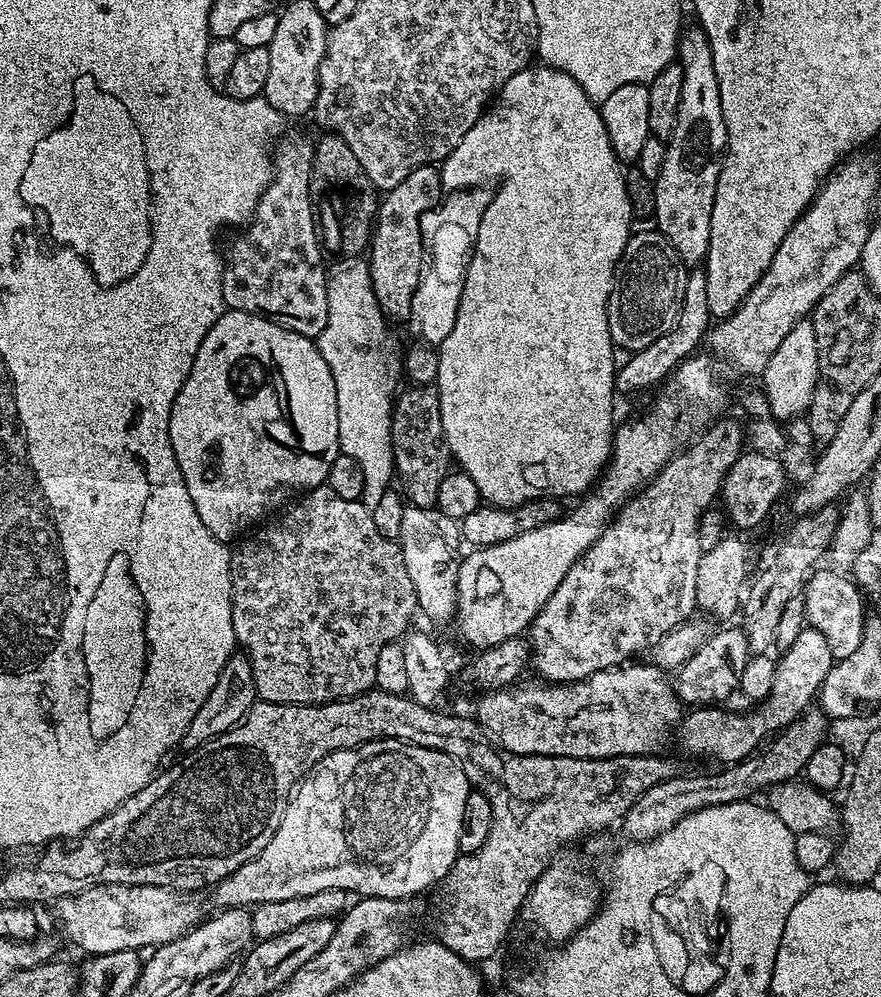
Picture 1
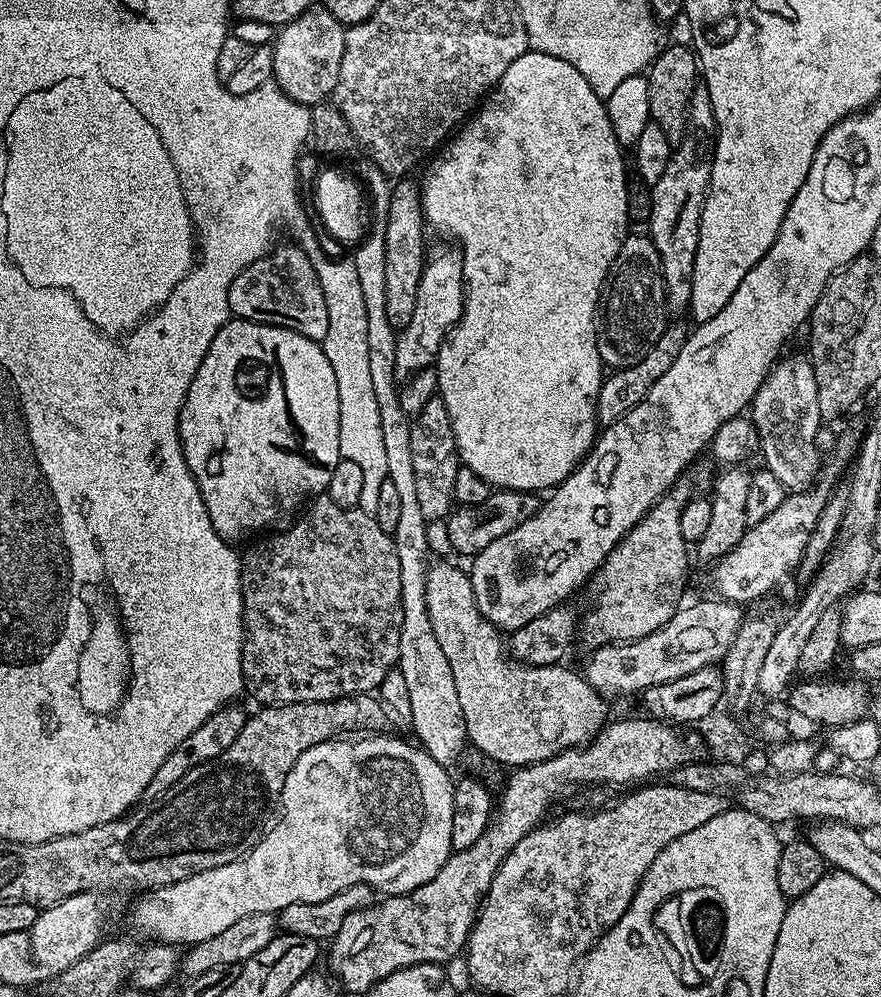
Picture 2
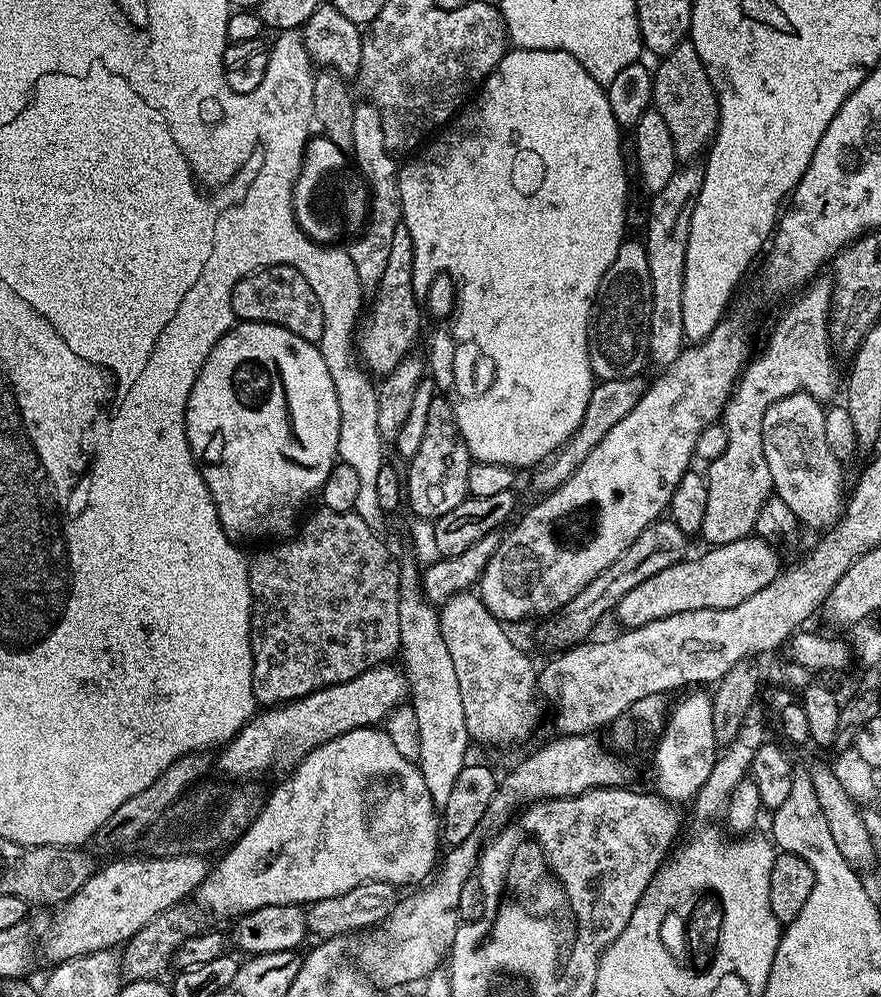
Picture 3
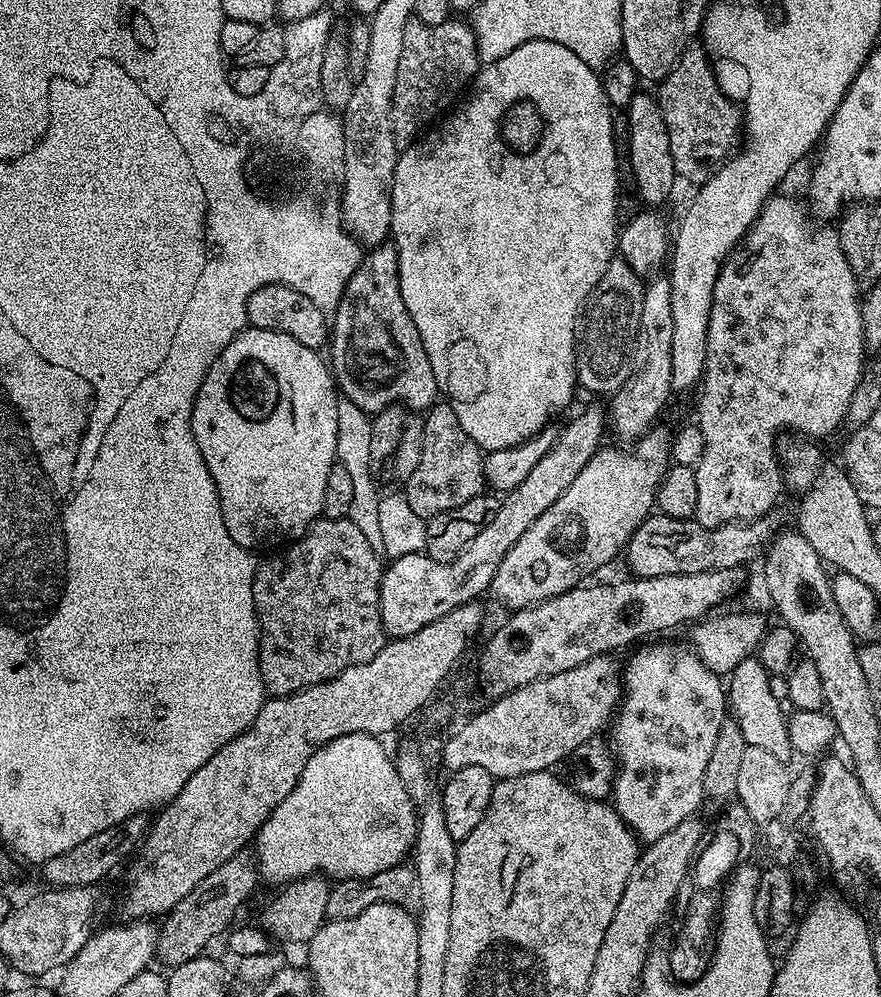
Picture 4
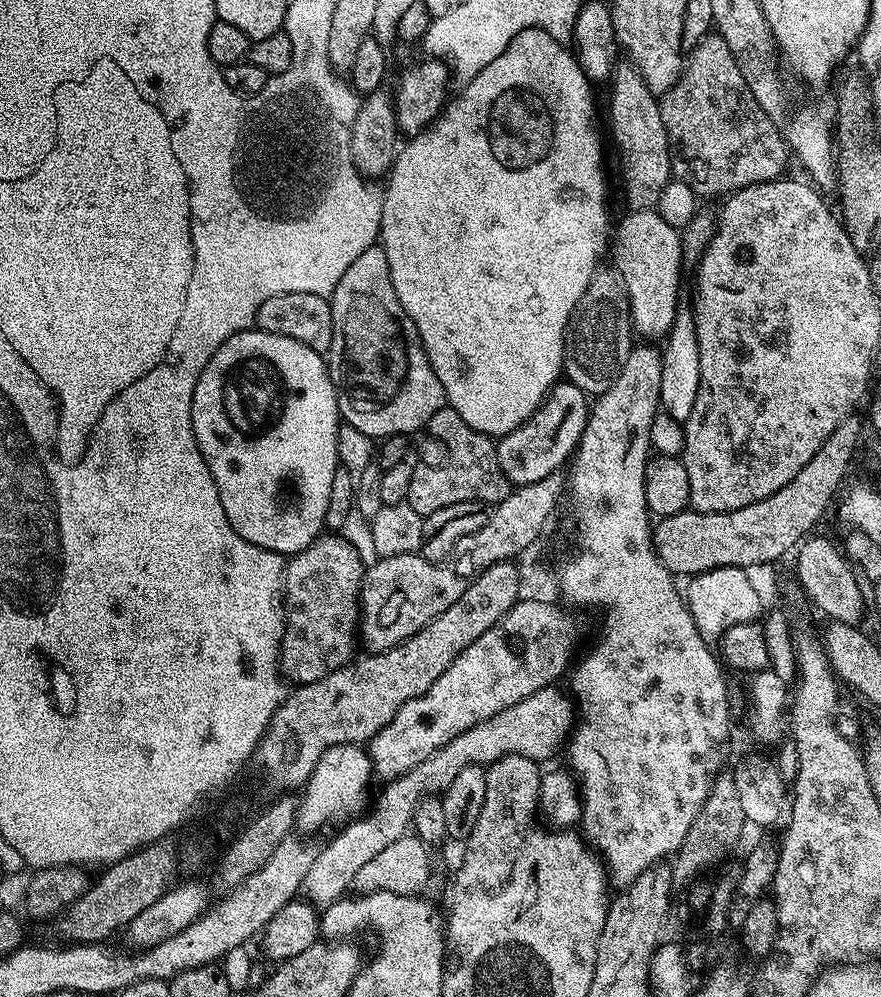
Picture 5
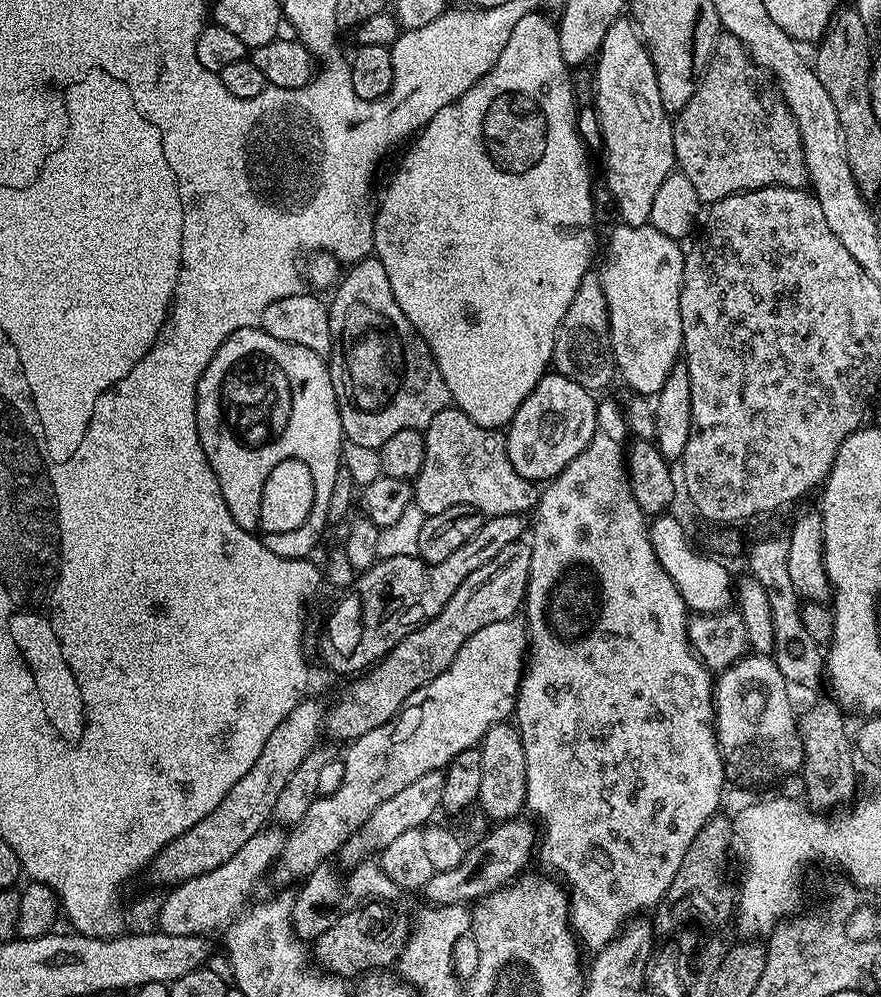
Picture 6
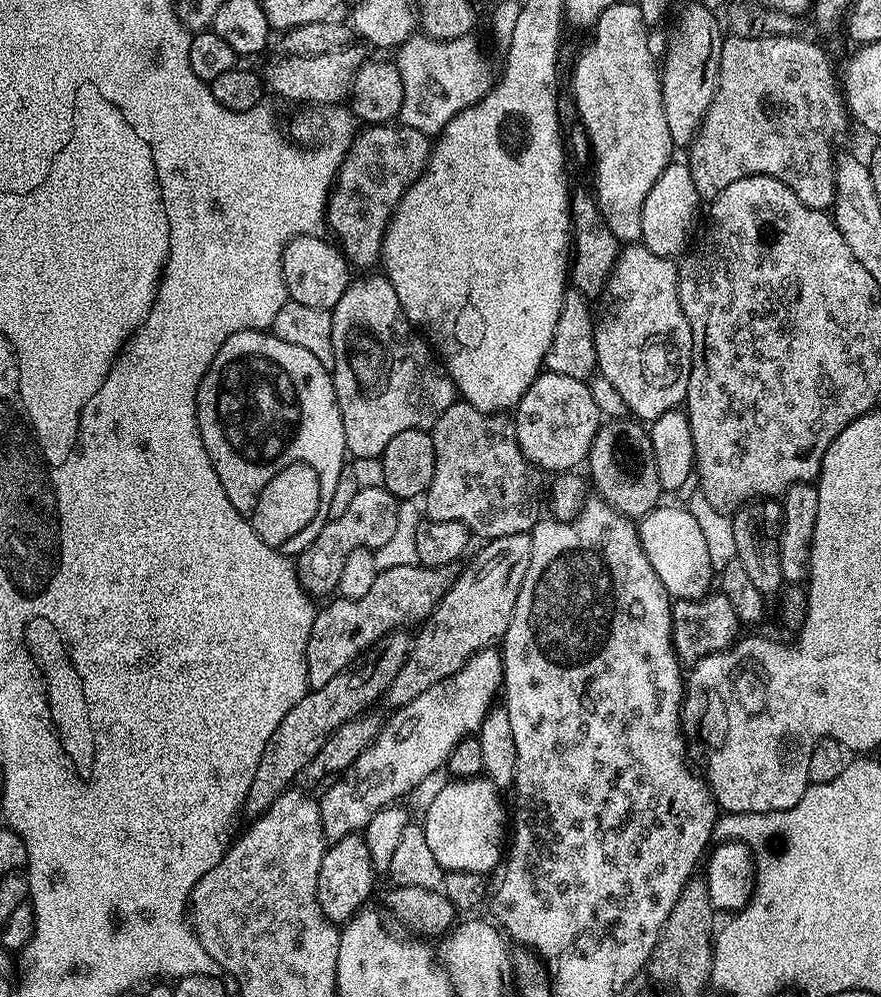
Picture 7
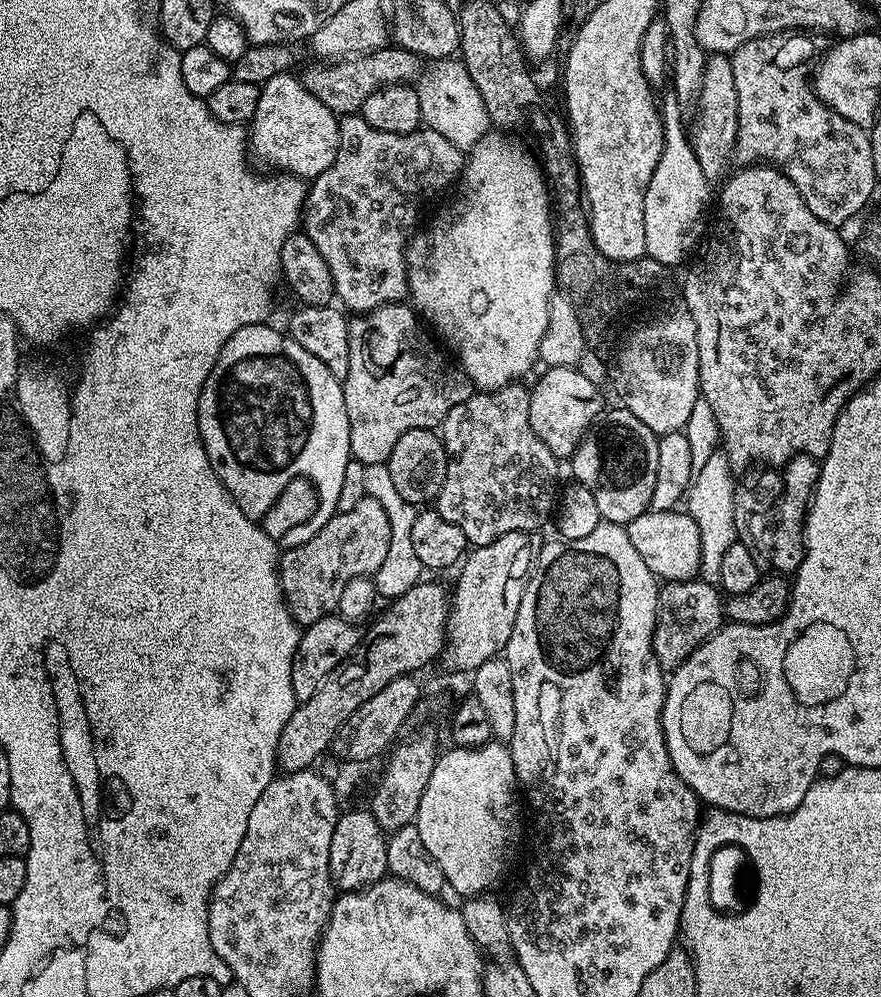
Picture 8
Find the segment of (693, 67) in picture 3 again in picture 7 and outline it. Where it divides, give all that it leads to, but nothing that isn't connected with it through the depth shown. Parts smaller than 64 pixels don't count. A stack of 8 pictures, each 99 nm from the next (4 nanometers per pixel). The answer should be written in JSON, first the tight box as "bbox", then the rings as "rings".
{"bbox":[686,34,850,209],"rings":[[[800,34],[725,35],[716,93],[696,137],[686,148],[686,163],[699,199],[711,202],[733,182],[751,176],[769,176],[794,190],[806,206],[831,209],[836,202],[836,160],[832,156],[832,139],[850,125],[850,113],[837,80],[827,50],[812,40],[803,40]]]}

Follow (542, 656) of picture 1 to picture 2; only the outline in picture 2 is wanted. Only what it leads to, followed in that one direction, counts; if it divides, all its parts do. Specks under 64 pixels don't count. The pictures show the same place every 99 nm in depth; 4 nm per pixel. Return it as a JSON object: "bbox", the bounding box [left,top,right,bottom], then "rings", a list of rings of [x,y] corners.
{"bbox":[582,478,694,650],"rings":[[[688,478],[677,480],[671,490],[626,533],[618,546],[610,550],[598,571],[587,581],[586,592],[592,595],[593,608],[585,616],[583,613],[582,640],[589,644],[589,649],[595,650],[602,644],[646,638],[646,634],[654,634],[654,630],[666,626],[677,608],[681,607],[685,599],[684,583],[688,580],[690,552],[690,545],[682,538],[682,510],[693,495],[694,489]]]}

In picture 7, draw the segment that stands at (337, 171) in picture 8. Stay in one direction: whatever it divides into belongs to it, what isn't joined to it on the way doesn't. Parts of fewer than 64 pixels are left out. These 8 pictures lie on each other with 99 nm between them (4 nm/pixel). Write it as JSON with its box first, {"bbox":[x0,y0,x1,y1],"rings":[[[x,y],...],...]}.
{"bbox":[326,122,432,270],"rings":[[[392,122],[365,127],[353,139],[328,196],[326,213],[327,227],[332,227],[335,243],[353,269],[372,270],[381,263],[380,251],[388,220],[406,190],[424,173],[432,145],[429,133]]]}

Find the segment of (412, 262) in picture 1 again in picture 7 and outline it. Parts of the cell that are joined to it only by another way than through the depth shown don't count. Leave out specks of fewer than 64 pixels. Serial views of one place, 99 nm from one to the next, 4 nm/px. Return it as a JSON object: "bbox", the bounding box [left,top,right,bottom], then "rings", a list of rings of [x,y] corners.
{"bbox":[330,274,457,458],"rings":[[[364,274],[361,280],[353,279],[348,289],[331,308],[332,337],[334,338],[334,362],[330,365],[332,385],[336,391],[338,410],[342,414],[342,430],[344,431],[344,446],[347,455],[352,458],[380,458],[389,445],[390,438],[397,437],[404,430],[431,429],[438,417],[448,409],[457,399],[456,385],[452,383],[447,368],[444,367],[441,357],[430,347],[429,341],[406,318],[402,306],[398,302],[398,294],[394,294],[394,286],[390,286],[388,277],[383,274]]]}

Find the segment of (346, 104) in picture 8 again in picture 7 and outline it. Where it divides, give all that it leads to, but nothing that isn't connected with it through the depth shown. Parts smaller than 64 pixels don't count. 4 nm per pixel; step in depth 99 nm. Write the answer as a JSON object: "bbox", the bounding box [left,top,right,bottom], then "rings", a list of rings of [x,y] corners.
{"bbox":[263,44,368,105],"rings":[[[351,44],[344,49],[318,56],[296,57],[279,55],[263,71],[267,89],[292,102],[339,105],[351,93],[354,74],[361,68],[368,53],[363,45]]]}

